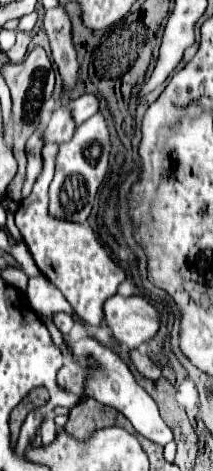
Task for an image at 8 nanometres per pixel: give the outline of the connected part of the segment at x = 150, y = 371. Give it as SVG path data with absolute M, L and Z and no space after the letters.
M136 349L130 351L130 361L134 363L134 367L138 369L140 375L148 377L148 379L158 379L160 377L160 369L150 361L148 355L140 355Z

